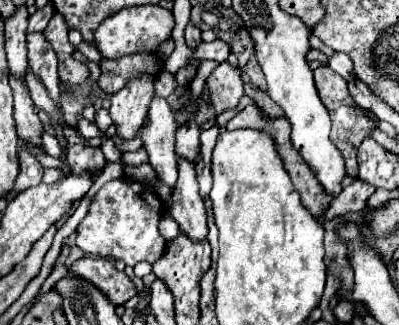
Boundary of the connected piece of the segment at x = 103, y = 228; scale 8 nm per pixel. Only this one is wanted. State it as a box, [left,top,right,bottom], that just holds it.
[75,178,165,266]

